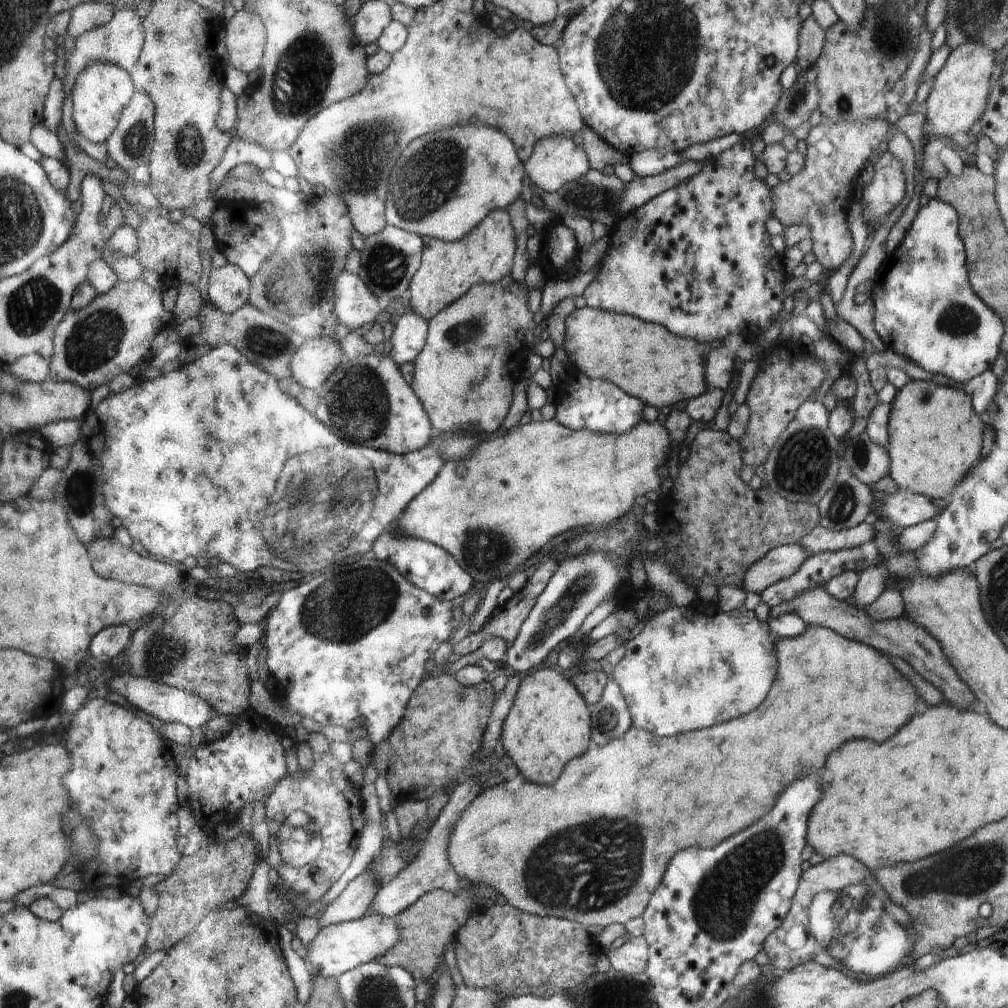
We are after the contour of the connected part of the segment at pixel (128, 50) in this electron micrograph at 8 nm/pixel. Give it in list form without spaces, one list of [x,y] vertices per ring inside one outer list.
[[[124,8],[117,11],[114,20],[110,24],[94,29],[76,39],[75,50],[67,54],[68,60],[66,61],[66,78],[64,78],[64,82],[68,94],[72,94],[76,81],[82,76],[84,70],[88,69],[90,65],[94,65],[95,62],[104,61],[117,64],[128,70],[128,72],[132,72],[143,56],[143,48],[147,44],[146,30],[145,18],[140,16],[137,9]]]

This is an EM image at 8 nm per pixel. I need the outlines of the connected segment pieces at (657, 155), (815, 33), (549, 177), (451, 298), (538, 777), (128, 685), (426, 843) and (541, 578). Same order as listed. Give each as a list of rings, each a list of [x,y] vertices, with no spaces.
[[[644,149],[630,156],[629,165],[634,176],[649,177],[674,168],[682,160],[680,152],[666,149]]]
[[[811,14],[804,20],[800,33],[800,50],[798,69],[809,69],[817,62],[822,54],[825,38],[825,30],[818,24],[815,16]]]
[[[552,135],[540,140],[527,160],[527,171],[534,185],[547,193],[560,190],[566,182],[588,172],[586,151],[576,146],[570,137]]]
[[[507,209],[491,210],[470,234],[460,240],[440,242],[428,236],[423,236],[423,239],[423,265],[419,266],[411,282],[412,294],[407,299],[410,311],[423,316],[428,322],[474,286],[480,283],[493,285],[510,275],[514,252],[517,251],[514,228]]]
[[[551,667],[534,668],[524,674],[515,698],[510,714],[504,719],[500,738],[505,752],[520,768],[525,779],[537,785],[554,784],[564,764],[576,756],[582,756],[588,750],[592,726],[591,712],[588,712],[586,700],[577,688]]]
[[[131,672],[116,676],[113,680],[110,680],[110,683],[110,695],[129,701],[140,710],[163,720],[164,723],[184,723],[196,728],[196,726],[206,724],[216,715],[213,706],[210,706],[208,702],[198,695],[153,678],[139,677]]]
[[[468,777],[466,781],[458,783],[451,792],[448,802],[444,805],[442,812],[436,820],[429,826],[424,838],[417,842],[419,851],[415,859],[390,882],[382,884],[376,894],[376,904],[378,912],[385,917],[395,917],[398,913],[412,906],[424,893],[433,890],[445,890],[452,893],[459,893],[462,889],[459,886],[460,877],[455,873],[453,866],[448,860],[447,846],[449,836],[455,822],[461,815],[461,812],[476,798],[483,788],[477,778]]]
[[[548,560],[548,562],[544,562],[544,566],[540,566],[540,568],[534,572],[534,575],[531,578],[528,578],[522,589],[515,592],[513,596],[503,604],[497,603],[484,626],[477,633],[467,635],[453,647],[454,654],[462,656],[473,653],[482,646],[485,639],[491,639],[494,637],[501,638],[502,640],[505,640],[508,645],[511,645],[518,636],[525,616],[536,604],[537,598],[540,594],[542,594],[543,588],[548,584],[548,581],[551,580],[552,575],[556,572],[556,569],[559,568],[559,563],[560,562],[556,562],[556,560]]]

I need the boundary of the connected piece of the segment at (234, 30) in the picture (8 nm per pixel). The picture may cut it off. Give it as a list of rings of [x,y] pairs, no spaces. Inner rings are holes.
[[[246,8],[236,11],[226,23],[229,60],[236,70],[248,74],[260,66],[264,42],[267,42],[264,25],[259,15]]]

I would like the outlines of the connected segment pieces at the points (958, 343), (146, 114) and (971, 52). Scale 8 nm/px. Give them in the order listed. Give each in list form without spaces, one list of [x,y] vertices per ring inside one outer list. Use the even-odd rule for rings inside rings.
[[[936,198],[920,206],[901,244],[881,264],[874,283],[870,293],[874,305],[873,325],[888,349],[916,362],[929,376],[943,374],[956,382],[967,383],[992,368],[1002,348],[1006,327],[1002,326],[999,315],[970,288],[964,244],[959,234],[959,213],[951,203]]]
[[[137,91],[136,96],[123,112],[119,128],[106,142],[106,150],[109,151],[110,156],[122,168],[129,170],[129,174],[133,173],[138,166],[151,164],[157,141],[156,115],[155,100],[152,100],[150,95]]]
[[[967,42],[952,49],[943,68],[935,75],[934,86],[923,104],[927,125],[926,134],[934,133],[948,138],[968,132],[987,106],[994,56],[982,43]]]

